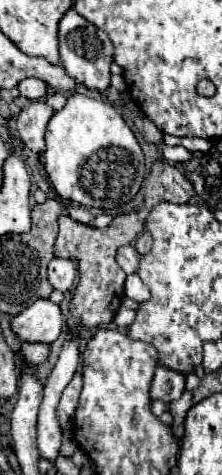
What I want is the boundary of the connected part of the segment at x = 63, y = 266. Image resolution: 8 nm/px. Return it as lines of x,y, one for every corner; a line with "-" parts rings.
53,258
49,262
49,282
53,284
53,288
57,288
61,292
67,292
73,288
75,274
77,274
77,268
69,260

